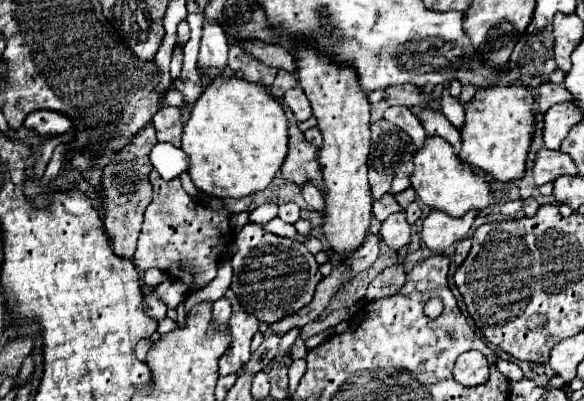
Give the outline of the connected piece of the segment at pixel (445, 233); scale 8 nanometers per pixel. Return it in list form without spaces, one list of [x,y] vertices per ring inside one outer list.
[[[433,210],[425,220],[423,220],[423,242],[431,252],[445,252],[451,248],[455,242],[467,236],[467,232],[473,226],[477,212],[471,210],[461,218],[453,218],[445,214],[443,210]]]

